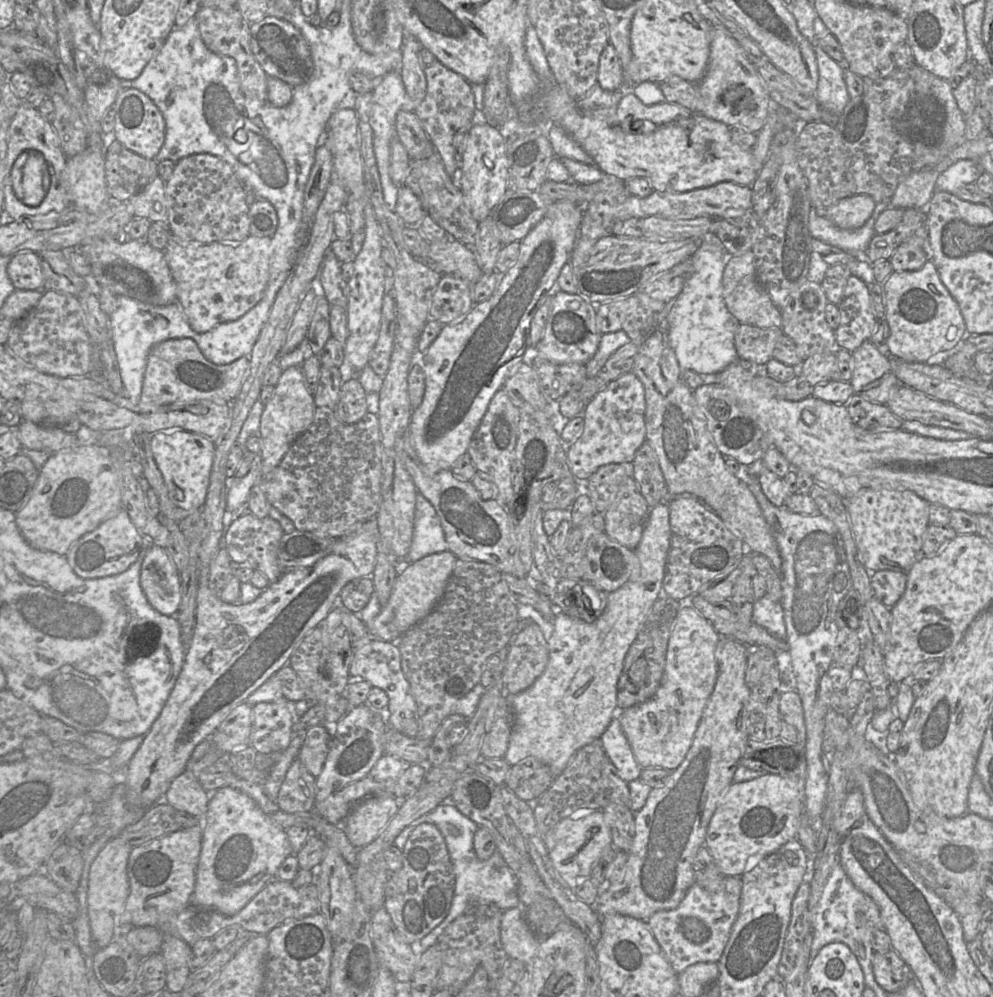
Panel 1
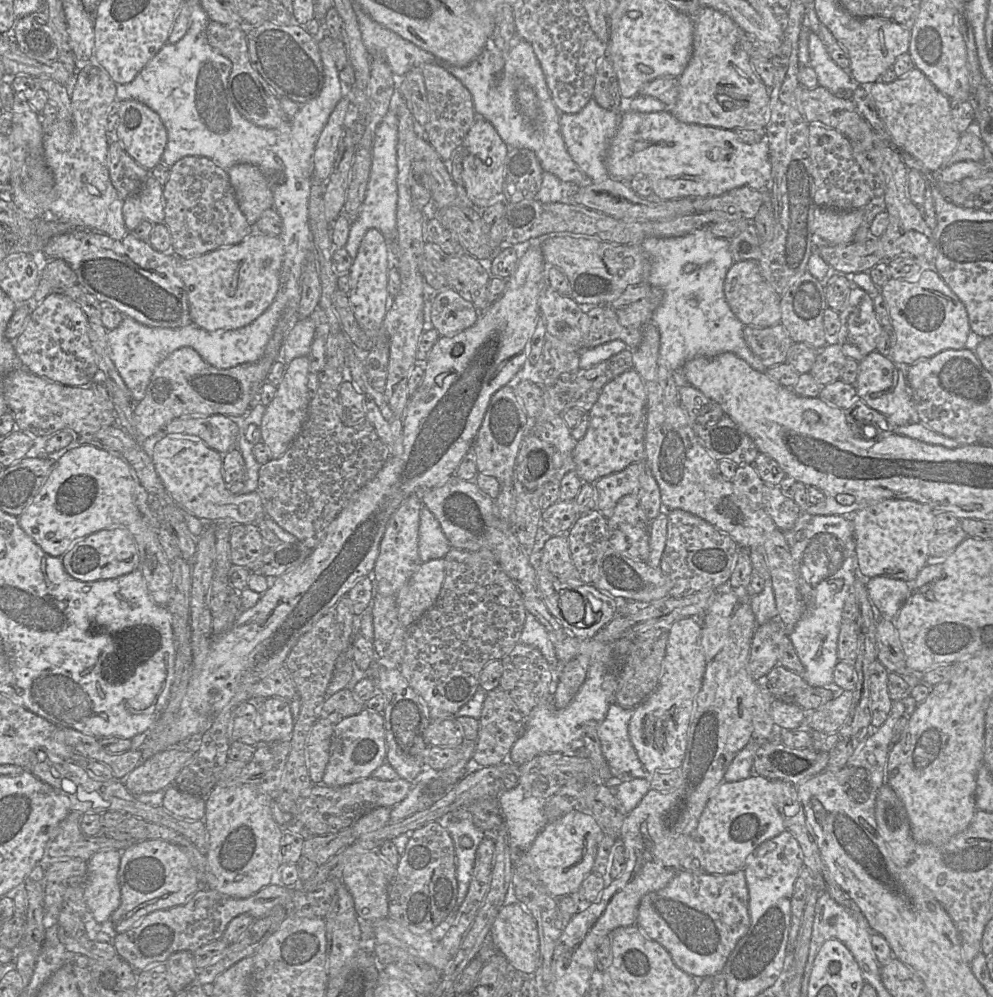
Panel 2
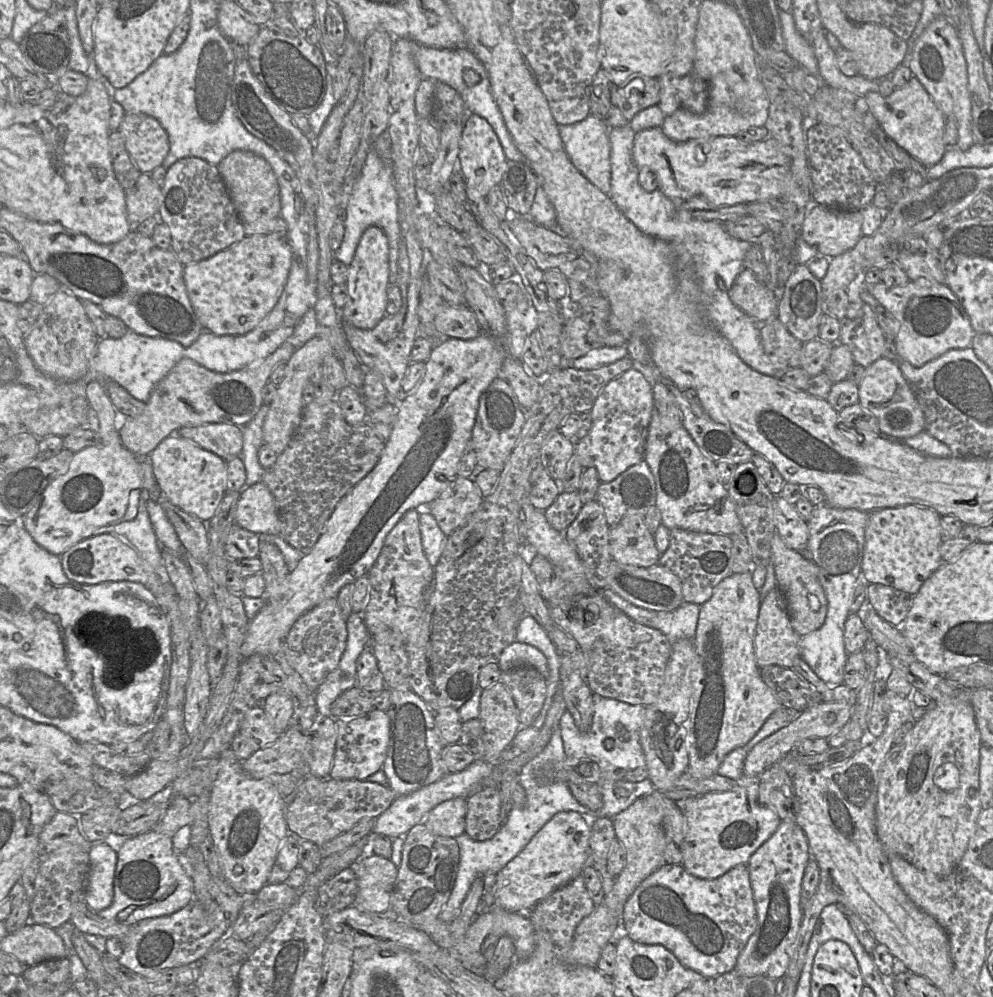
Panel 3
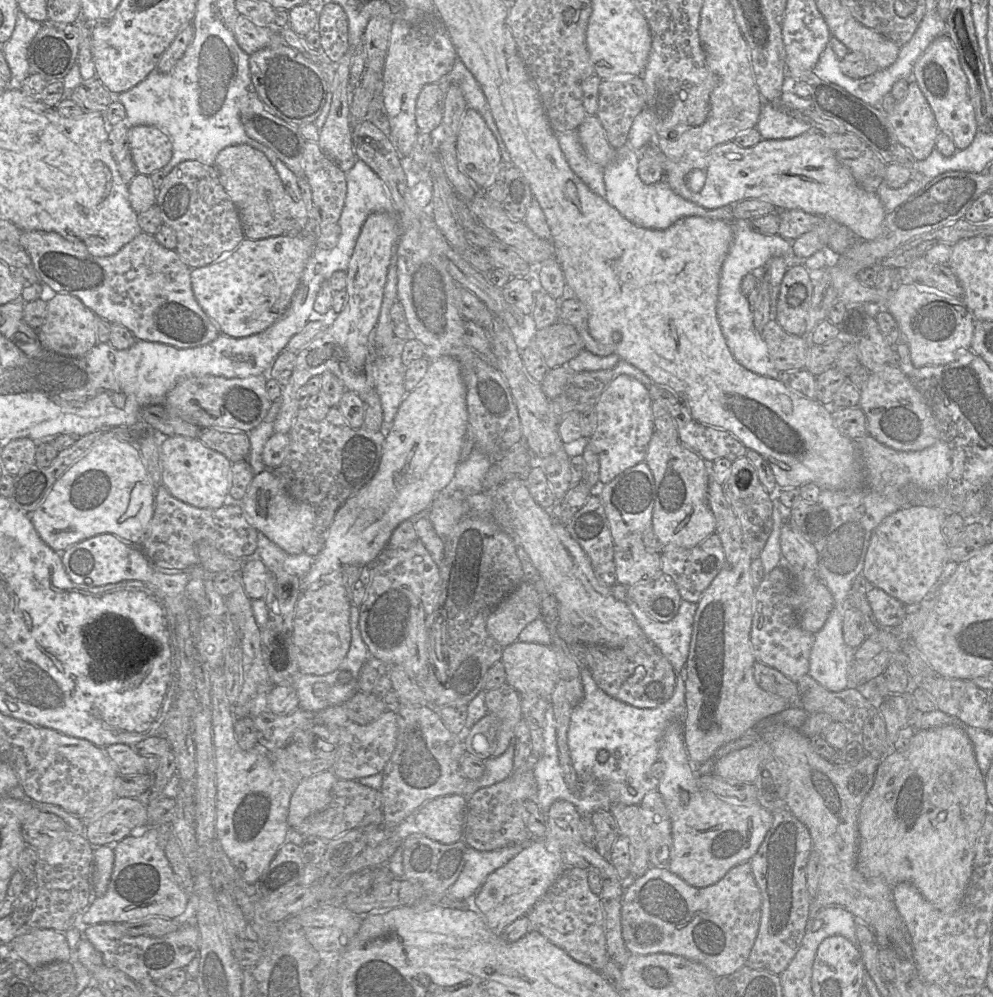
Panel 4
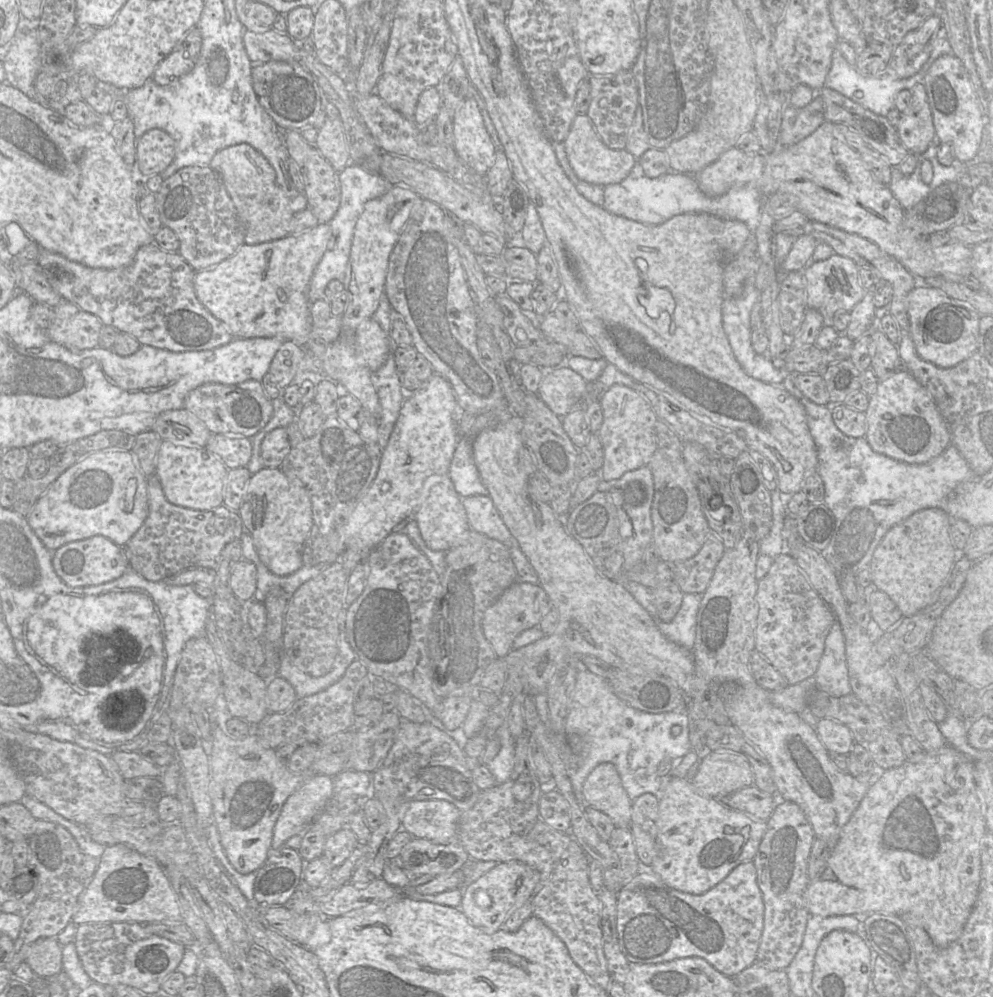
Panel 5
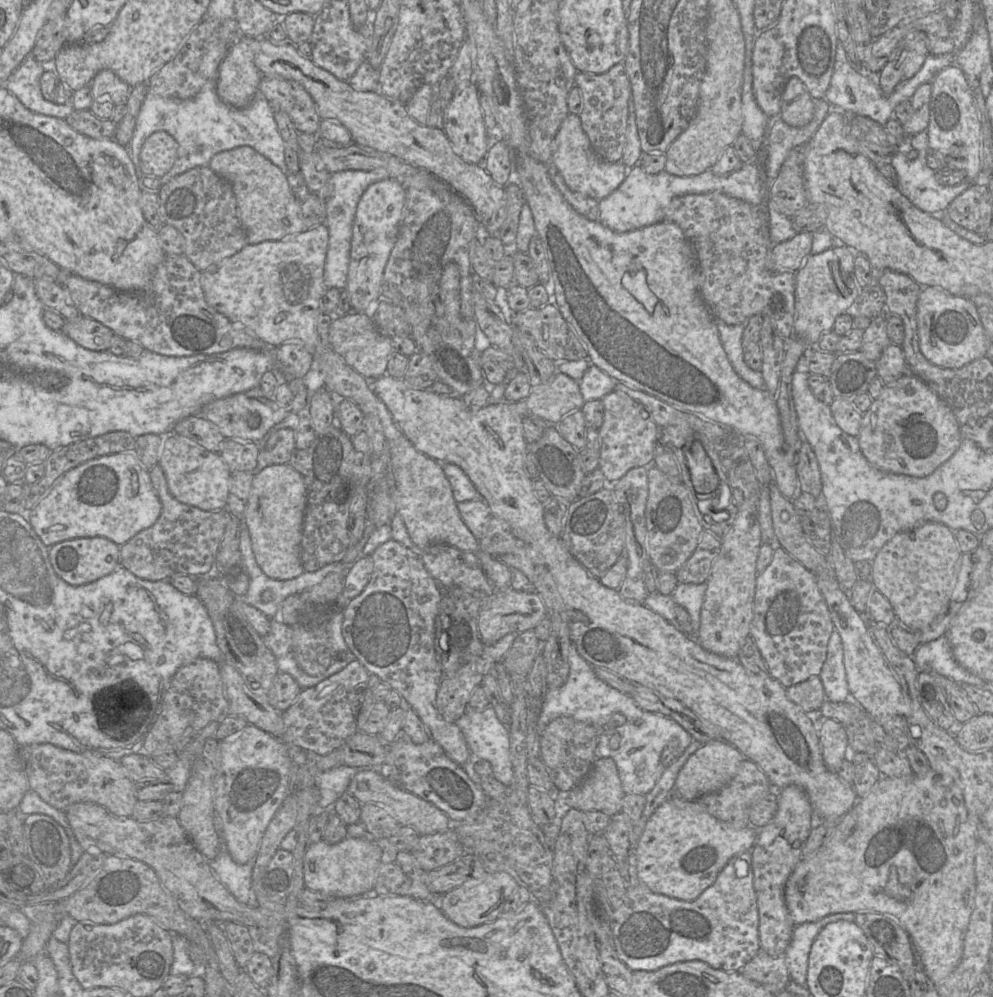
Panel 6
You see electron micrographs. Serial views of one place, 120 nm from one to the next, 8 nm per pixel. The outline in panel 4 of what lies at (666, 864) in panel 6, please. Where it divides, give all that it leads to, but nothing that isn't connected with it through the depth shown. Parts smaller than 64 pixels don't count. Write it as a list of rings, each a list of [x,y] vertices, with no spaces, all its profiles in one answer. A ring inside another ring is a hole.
[[[673,722],[664,732],[659,757],[664,764],[657,791],[667,807],[672,832],[668,869],[687,884],[703,888],[721,880],[736,865],[750,862],[762,844],[773,821],[773,814],[758,803],[733,805],[702,791],[684,743],[681,722]]]

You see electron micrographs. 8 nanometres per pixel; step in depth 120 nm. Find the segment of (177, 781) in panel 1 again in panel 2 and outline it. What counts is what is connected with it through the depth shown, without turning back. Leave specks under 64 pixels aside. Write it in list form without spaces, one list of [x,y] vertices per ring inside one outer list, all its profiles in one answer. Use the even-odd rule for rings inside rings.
[[[174,784],[165,789],[162,806],[177,817],[204,820],[205,797],[182,792]]]

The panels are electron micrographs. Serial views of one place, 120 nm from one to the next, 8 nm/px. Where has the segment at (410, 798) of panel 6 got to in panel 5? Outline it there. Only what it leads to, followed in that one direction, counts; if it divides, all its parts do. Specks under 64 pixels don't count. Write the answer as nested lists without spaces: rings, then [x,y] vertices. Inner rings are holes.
[[[444,800],[406,802],[398,811],[402,829],[414,838],[448,844],[458,833],[461,812]]]

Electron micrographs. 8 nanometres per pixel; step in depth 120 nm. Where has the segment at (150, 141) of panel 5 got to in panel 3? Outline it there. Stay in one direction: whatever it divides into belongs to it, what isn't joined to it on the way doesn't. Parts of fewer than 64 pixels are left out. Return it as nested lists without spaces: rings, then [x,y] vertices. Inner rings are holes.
[[[126,113],[118,130],[124,137],[127,152],[142,174],[151,174],[162,165],[169,152],[170,144],[166,130],[157,119],[143,113]]]

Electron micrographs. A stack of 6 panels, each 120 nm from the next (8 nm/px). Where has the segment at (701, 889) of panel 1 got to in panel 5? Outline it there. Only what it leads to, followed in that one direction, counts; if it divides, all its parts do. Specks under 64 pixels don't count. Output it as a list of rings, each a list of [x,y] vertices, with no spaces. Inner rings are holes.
[[[746,861],[701,895],[667,886],[651,870],[636,874],[617,894],[617,934],[622,953],[630,964],[657,964],[685,957],[701,957],[716,970],[735,977],[756,961],[763,930],[764,904],[753,861]]]

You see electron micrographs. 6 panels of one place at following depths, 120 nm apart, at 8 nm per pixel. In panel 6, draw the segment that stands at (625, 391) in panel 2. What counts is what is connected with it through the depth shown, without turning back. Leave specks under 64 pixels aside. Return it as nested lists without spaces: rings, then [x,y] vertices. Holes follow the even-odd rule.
[[[614,390],[601,400],[604,405],[604,422],[598,430],[600,435],[599,468],[608,482],[616,483],[630,469],[649,467],[653,464],[660,428],[641,403],[622,391]]]

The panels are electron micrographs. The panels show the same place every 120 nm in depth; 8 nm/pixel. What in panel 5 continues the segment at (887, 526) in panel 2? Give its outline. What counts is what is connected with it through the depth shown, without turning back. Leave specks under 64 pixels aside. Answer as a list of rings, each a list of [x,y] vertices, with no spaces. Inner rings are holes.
[[[923,509],[890,528],[874,550],[869,564],[872,589],[886,593],[904,617],[929,606],[945,584],[957,554],[950,527],[951,518],[944,510]]]

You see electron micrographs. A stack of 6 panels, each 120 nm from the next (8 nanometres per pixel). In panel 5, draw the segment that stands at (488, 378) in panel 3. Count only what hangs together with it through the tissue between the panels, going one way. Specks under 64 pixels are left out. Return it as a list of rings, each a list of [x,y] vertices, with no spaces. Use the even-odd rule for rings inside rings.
[[[434,373],[429,381],[409,394],[402,404],[398,420],[386,447],[372,484],[339,527],[339,537],[346,548],[368,553],[380,545],[403,520],[412,517],[424,481],[431,475],[447,474],[460,438],[459,409],[450,383]]]

